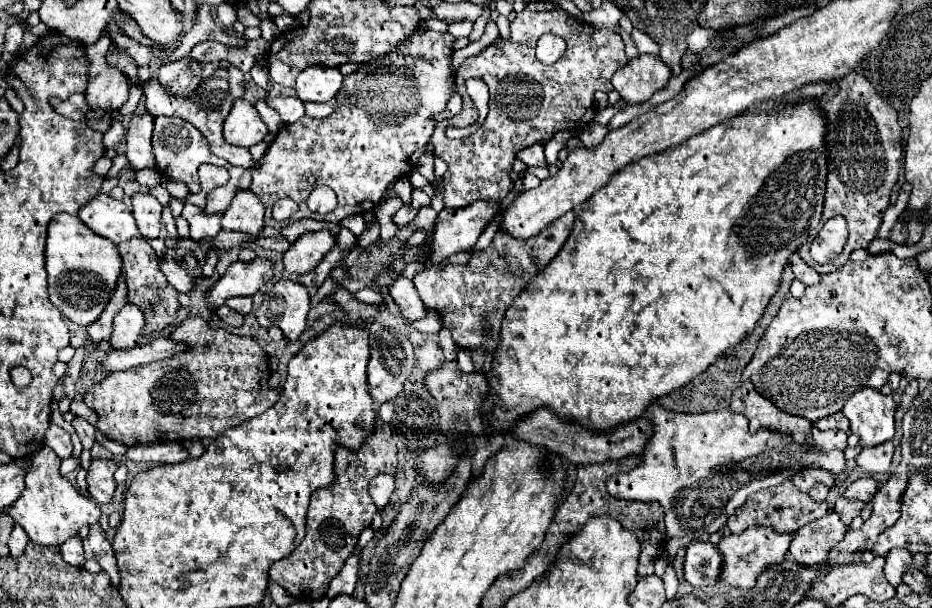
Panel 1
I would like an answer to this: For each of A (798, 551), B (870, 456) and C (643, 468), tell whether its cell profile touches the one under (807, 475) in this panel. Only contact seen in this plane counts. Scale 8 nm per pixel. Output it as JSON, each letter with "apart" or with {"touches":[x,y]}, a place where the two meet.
{"A":"apart","B":"apart","C":{"touches":[812,467]}}

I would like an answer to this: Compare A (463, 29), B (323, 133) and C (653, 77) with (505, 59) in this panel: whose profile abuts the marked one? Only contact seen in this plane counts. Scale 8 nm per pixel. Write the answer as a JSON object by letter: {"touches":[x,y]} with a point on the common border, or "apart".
{"A":"apart","B":{"touches":[456,82]},"C":{"touches":[615,71]}}

